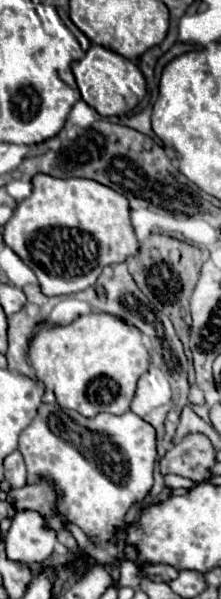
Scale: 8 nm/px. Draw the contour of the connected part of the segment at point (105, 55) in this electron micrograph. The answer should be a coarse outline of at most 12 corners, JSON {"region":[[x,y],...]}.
{"region":[[92,45],[74,61],[82,99],[102,117],[132,111],[146,79],[130,59]]}

